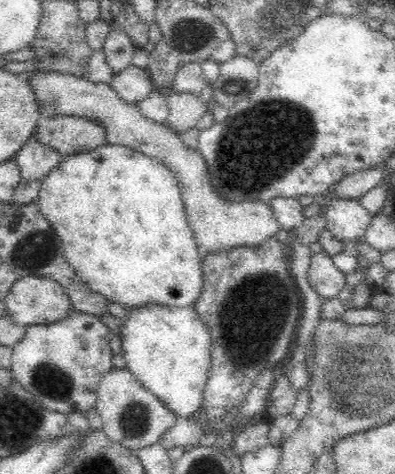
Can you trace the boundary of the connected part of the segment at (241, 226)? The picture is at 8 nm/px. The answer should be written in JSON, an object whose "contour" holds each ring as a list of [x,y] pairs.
{"contour":[[[38,70],[24,77],[30,84],[42,118],[75,116],[98,119],[106,127],[108,144],[122,145],[154,158],[172,172],[203,265],[207,259],[226,251],[258,249],[270,238],[277,239],[282,227],[270,207],[260,201],[230,202],[219,197],[210,185],[208,170],[199,153],[183,145],[167,125],[157,125],[144,118],[138,104],[123,102],[110,84],[92,84],[84,78],[58,71]]]}

